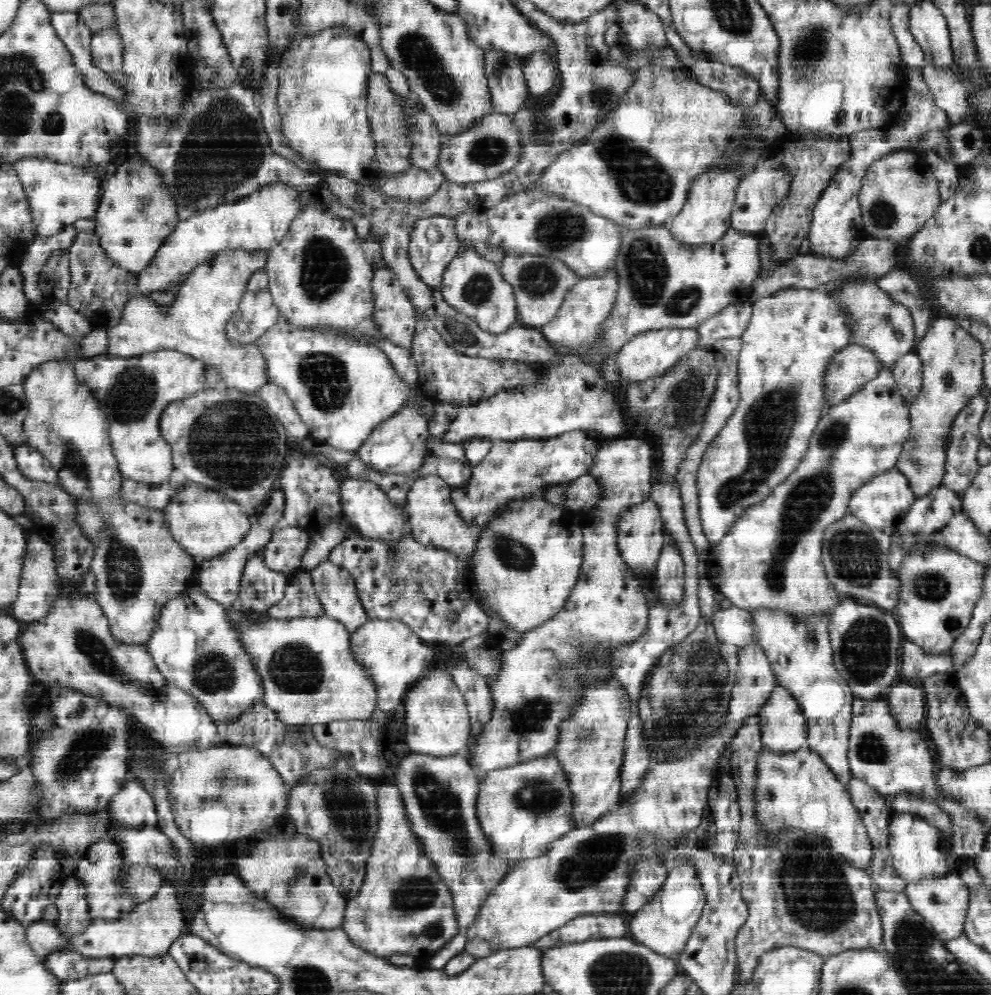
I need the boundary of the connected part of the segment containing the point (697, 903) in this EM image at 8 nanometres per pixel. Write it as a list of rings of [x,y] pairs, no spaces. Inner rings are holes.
[[[676,860],[668,870],[659,891],[656,891],[649,901],[646,906],[628,917],[628,937],[678,962],[694,926],[705,913],[707,903],[707,896],[704,894],[693,864],[689,860]]]

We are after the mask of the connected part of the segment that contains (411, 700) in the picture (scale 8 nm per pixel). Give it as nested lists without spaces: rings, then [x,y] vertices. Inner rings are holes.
[[[435,666],[418,681],[403,700],[408,748],[414,753],[450,756],[468,748],[471,736],[469,710],[464,695],[450,673]]]

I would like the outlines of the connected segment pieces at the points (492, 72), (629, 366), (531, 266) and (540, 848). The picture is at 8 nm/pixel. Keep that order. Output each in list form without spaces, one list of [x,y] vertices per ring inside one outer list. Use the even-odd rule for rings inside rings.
[[[491,49],[485,54],[485,72],[493,94],[494,113],[512,116],[526,102],[530,94],[524,66],[524,57],[504,49]]]
[[[662,328],[639,333],[628,340],[617,352],[618,369],[623,383],[637,383],[656,376],[663,376],[686,354],[700,347],[700,334],[696,329]]]
[[[507,253],[500,262],[503,279],[512,286],[514,297],[517,301],[520,324],[523,327],[540,330],[549,324],[557,312],[560,311],[562,302],[572,288],[582,280],[580,273],[576,273],[564,260],[538,254],[515,255]]]
[[[552,752],[495,769],[481,776],[480,784],[477,819],[482,833],[493,844],[494,855],[512,864],[548,852],[558,838],[574,829],[572,792]]]

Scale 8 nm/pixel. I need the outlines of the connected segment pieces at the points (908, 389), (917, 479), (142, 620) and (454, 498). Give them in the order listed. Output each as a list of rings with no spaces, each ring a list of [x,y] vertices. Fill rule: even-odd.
[[[914,351],[904,354],[891,369],[892,376],[898,384],[898,390],[910,406],[923,389],[923,363]]]
[[[912,438],[904,443],[895,467],[905,473],[916,498],[926,496],[943,480],[946,452],[944,448],[912,448]]]
[[[47,361],[34,367],[23,380],[23,387],[29,407],[23,426],[25,444],[38,449],[50,461],[52,468],[58,471],[57,484],[73,498],[75,522],[86,540],[90,540],[91,546],[96,544],[90,572],[96,576],[95,597],[109,620],[112,635],[122,644],[147,644],[159,610],[187,587],[196,574],[199,562],[181,548],[180,541],[174,539],[166,523],[164,509],[140,505],[138,501],[126,501],[122,493],[125,478],[112,452],[106,415],[92,391],[78,382],[72,361]]]
[[[575,429],[558,437],[494,441],[490,452],[480,464],[472,466],[471,479],[462,487],[451,489],[451,501],[464,522],[472,526],[486,526],[493,510],[506,501],[524,493],[540,495],[546,485],[573,481],[584,476],[596,462],[602,440]]]

